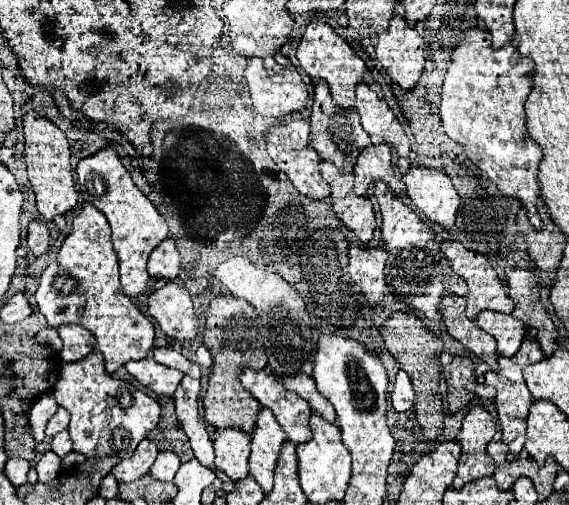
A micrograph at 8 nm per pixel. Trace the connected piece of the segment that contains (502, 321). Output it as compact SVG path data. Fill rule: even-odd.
M482 311L476 317L476 323L480 329L484 329L486 333L490 333L496 343L498 343L498 353L504 357L512 357L516 355L516 351L520 349L520 343L524 339L524 323L514 319L512 315L504 315L498 311Z

